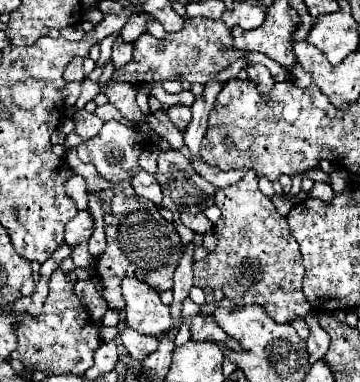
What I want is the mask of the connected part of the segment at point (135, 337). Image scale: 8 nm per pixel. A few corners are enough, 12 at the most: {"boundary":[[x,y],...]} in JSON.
{"boundary":[[123,329],[121,343],[131,357],[143,361],[159,341],[135,329]]}

